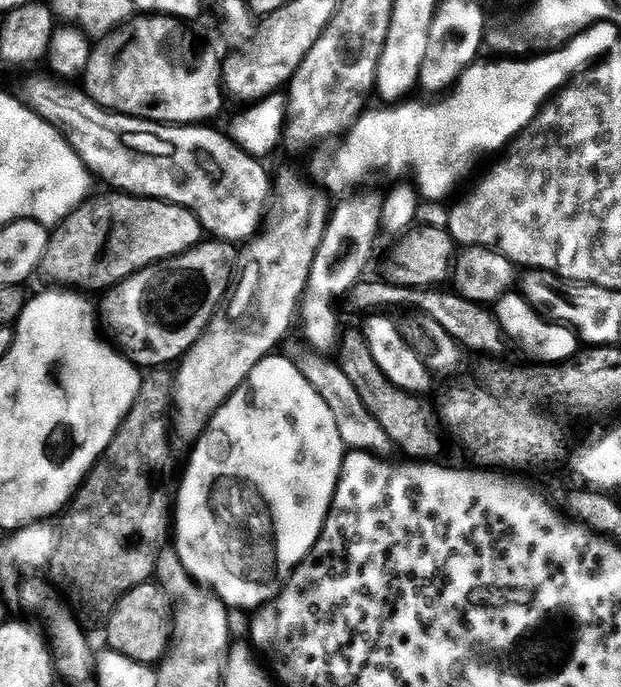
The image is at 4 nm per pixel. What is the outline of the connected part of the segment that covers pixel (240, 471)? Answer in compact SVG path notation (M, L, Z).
M278 355L256 364L247 380L230 394L228 401L232 404L232 426L214 426L212 420L208 424L208 428L232 428L226 430L226 434L230 432L230 440L216 440L230 446L226 450L222 448L224 456L210 456L210 476L214 478L214 482L208 490L208 506L210 510L214 510L214 506L218 504L228 504L226 498L232 484L240 486L240 490L244 492L252 490L256 494L254 498L270 498L274 502L274 514L280 534L280 562L284 564L284 573L291 576L293 570L312 553L322 534L340 481L346 447L331 406L296 369L291 359L283 356L283 360Z

